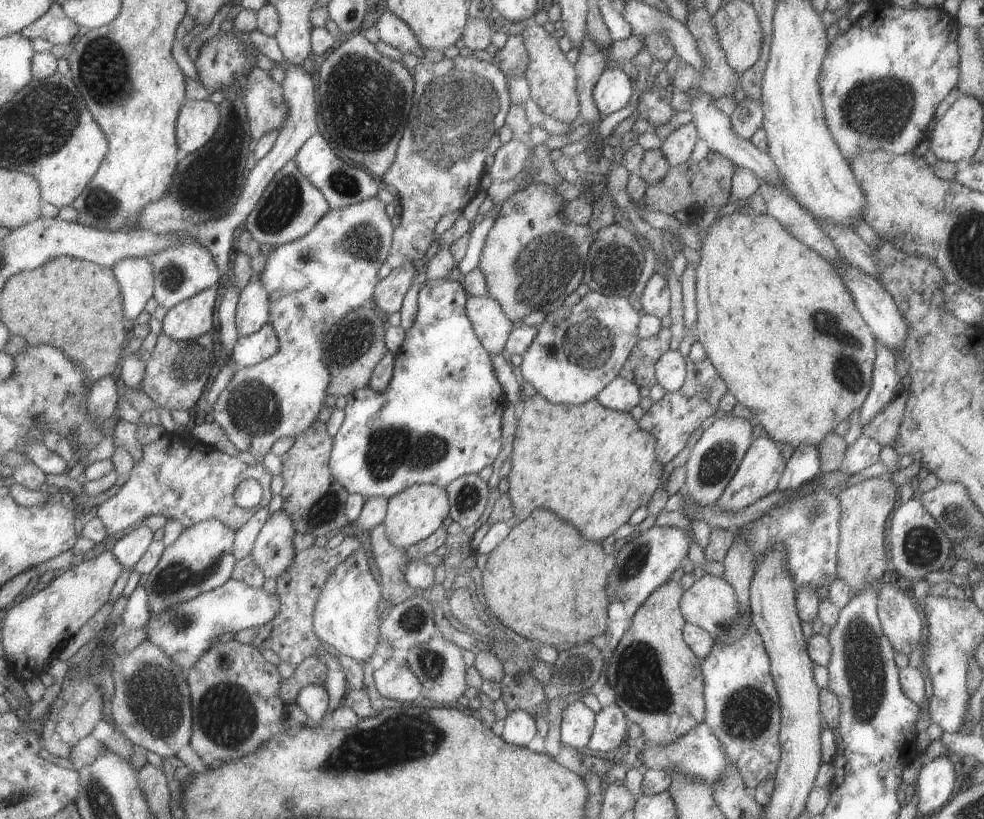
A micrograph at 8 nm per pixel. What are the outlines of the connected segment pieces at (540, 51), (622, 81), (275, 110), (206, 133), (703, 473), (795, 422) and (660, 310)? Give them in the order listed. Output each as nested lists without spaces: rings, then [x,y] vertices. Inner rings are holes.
[[[531,23],[522,36],[531,54],[527,80],[532,85],[532,99],[542,110],[555,119],[573,123],[580,118],[580,86],[577,65],[570,62],[568,53],[562,50],[559,32],[550,33],[544,25]]]
[[[606,67],[593,90],[593,99],[604,117],[624,108],[632,98],[632,80],[622,69]]]
[[[260,65],[251,72],[248,80],[248,114],[251,118],[253,138],[260,141],[266,134],[286,126],[291,113],[284,85]]]
[[[188,99],[179,118],[178,138],[183,154],[192,154],[214,140],[223,121],[221,105],[211,99]]]
[[[731,414],[705,425],[702,436],[691,448],[691,455],[685,464],[685,491],[696,504],[706,507],[713,505],[720,498],[724,488],[734,478],[744,455],[748,452],[748,447],[754,442],[752,428],[748,419]]]
[[[735,211],[730,215],[714,220],[705,232],[702,239],[701,260],[696,270],[696,294],[697,294],[697,340],[706,349],[711,363],[720,373],[728,386],[728,390],[734,395],[737,402],[744,404],[758,416],[766,435],[779,444],[790,444],[792,448],[798,448],[800,444],[812,444],[818,449],[818,444],[830,434],[836,426],[845,418],[858,410],[864,404],[864,400],[870,394],[872,384],[872,370],[876,358],[877,338],[872,329],[866,324],[860,314],[852,294],[838,272],[831,263],[824,260],[818,252],[808,248],[804,242],[800,242],[796,236],[792,236],[774,216],[760,214],[756,211],[740,213]]]
[[[655,272],[648,280],[642,292],[641,304],[648,315],[659,319],[668,316],[670,312],[670,288],[663,273]]]

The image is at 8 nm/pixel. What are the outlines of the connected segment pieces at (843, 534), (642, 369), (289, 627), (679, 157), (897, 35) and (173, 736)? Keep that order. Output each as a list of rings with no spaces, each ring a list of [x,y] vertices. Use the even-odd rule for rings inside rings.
[[[872,477],[837,492],[840,502],[840,544],[837,554],[837,576],[848,582],[853,594],[858,594],[866,582],[882,578],[886,570],[884,526],[896,504],[899,488],[890,480]]]
[[[662,327],[654,336],[640,339],[635,350],[628,357],[620,377],[638,384],[640,387],[649,389],[657,382],[655,366],[658,359],[670,351],[670,339],[672,331]]]
[[[350,536],[345,538],[338,548],[328,550],[326,547],[313,546],[304,552],[299,552],[296,556],[296,562],[290,566],[290,570],[278,581],[280,588],[278,590],[280,598],[284,602],[284,610],[276,616],[274,622],[259,628],[259,633],[253,642],[253,645],[260,649],[274,650],[275,653],[284,661],[297,668],[307,658],[312,656],[320,657],[320,654],[328,654],[326,644],[322,642],[320,635],[316,632],[315,616],[320,596],[322,596],[324,586],[332,578],[336,568],[348,560],[362,548],[360,538]]]
[[[690,122],[676,128],[664,142],[661,142],[659,149],[670,166],[680,166],[690,160],[698,138],[697,126]]]
[[[918,3],[916,8],[907,9],[902,6],[886,4],[886,6],[880,6],[873,17],[870,12],[866,11],[858,20],[852,23],[852,26],[845,34],[840,32],[830,42],[820,70],[820,96],[822,96],[828,128],[846,159],[854,158],[860,152],[872,152],[872,150],[884,150],[884,152],[903,155],[907,152],[913,152],[920,142],[930,138],[931,133],[928,125],[935,117],[936,107],[952,90],[958,87],[958,82],[960,82],[959,26],[956,17],[950,15],[943,7],[932,6],[932,8],[928,8]]]
[[[147,638],[137,649],[115,654],[111,659],[116,684],[111,711],[123,733],[133,744],[141,745],[163,758],[177,754],[195,737],[195,710],[189,671],[178,666],[164,650]]]

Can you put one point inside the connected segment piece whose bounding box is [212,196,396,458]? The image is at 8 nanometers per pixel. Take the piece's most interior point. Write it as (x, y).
(315, 282)

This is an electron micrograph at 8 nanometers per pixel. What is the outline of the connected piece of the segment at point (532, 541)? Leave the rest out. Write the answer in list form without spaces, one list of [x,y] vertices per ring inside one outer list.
[[[536,510],[526,522],[517,522],[512,534],[489,554],[488,564],[484,569],[484,593],[488,606],[492,606],[498,618],[518,634],[536,643],[558,646],[564,644],[576,646],[592,641],[594,636],[606,632],[608,624],[608,597],[606,582],[608,572],[604,568],[604,550],[602,544],[590,542],[580,536],[580,530],[568,522],[564,522],[552,510]]]

